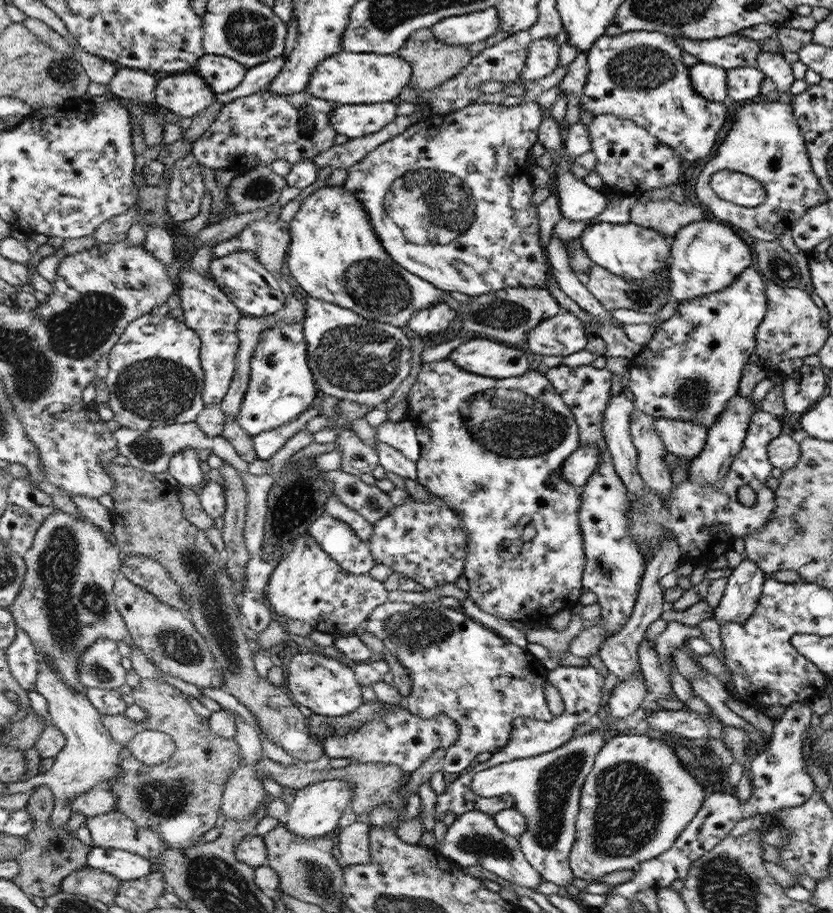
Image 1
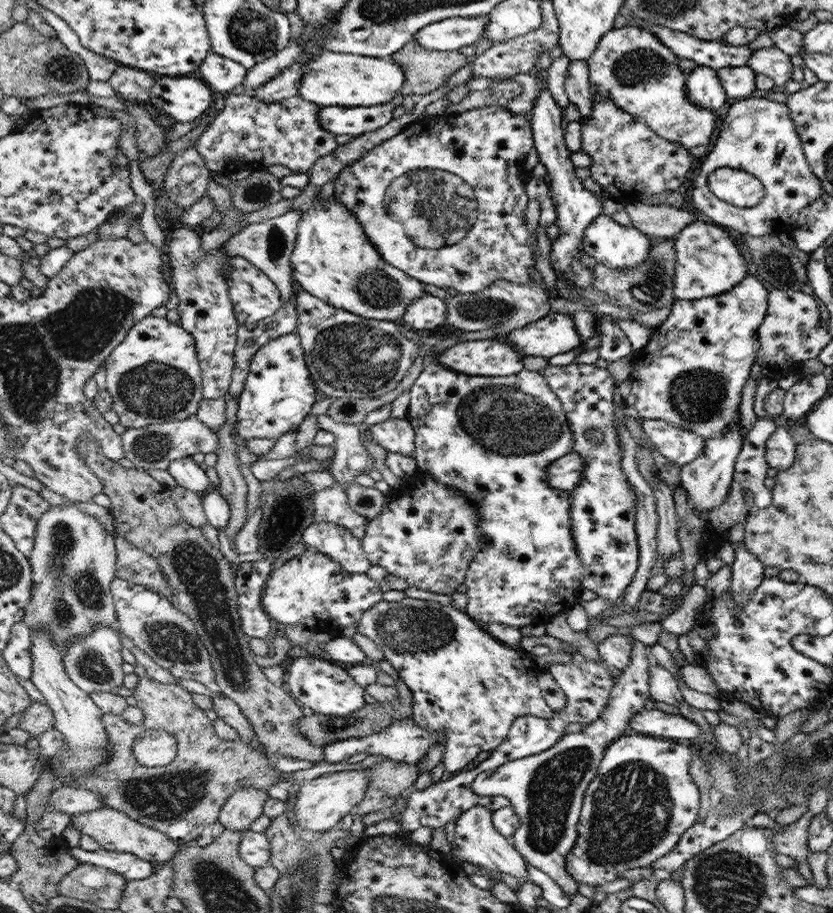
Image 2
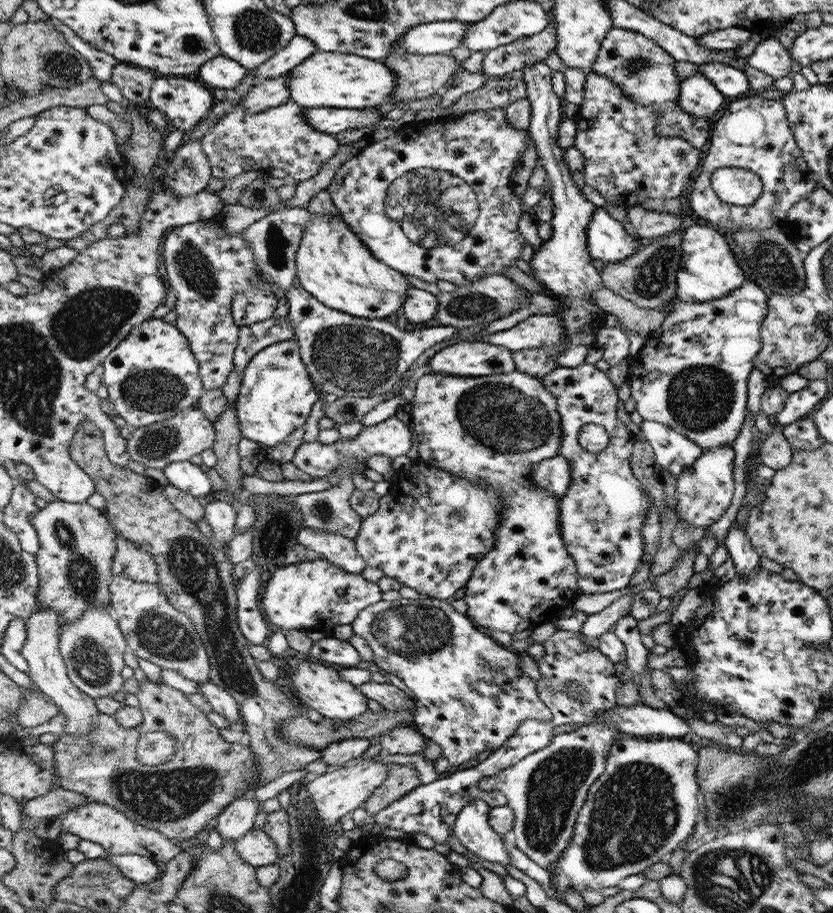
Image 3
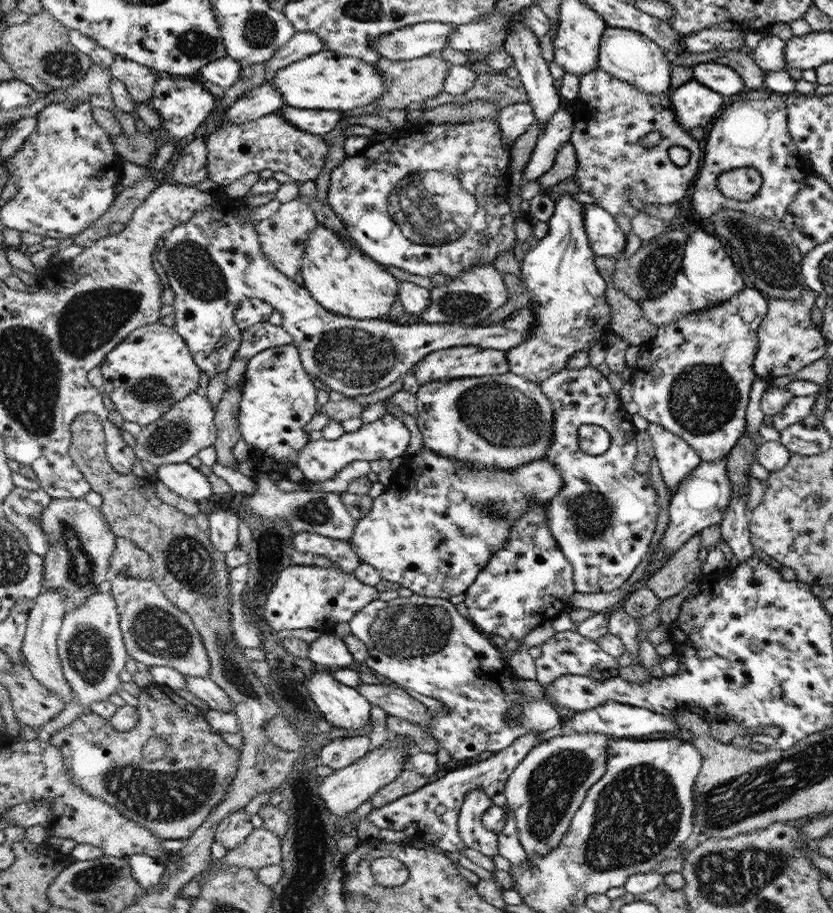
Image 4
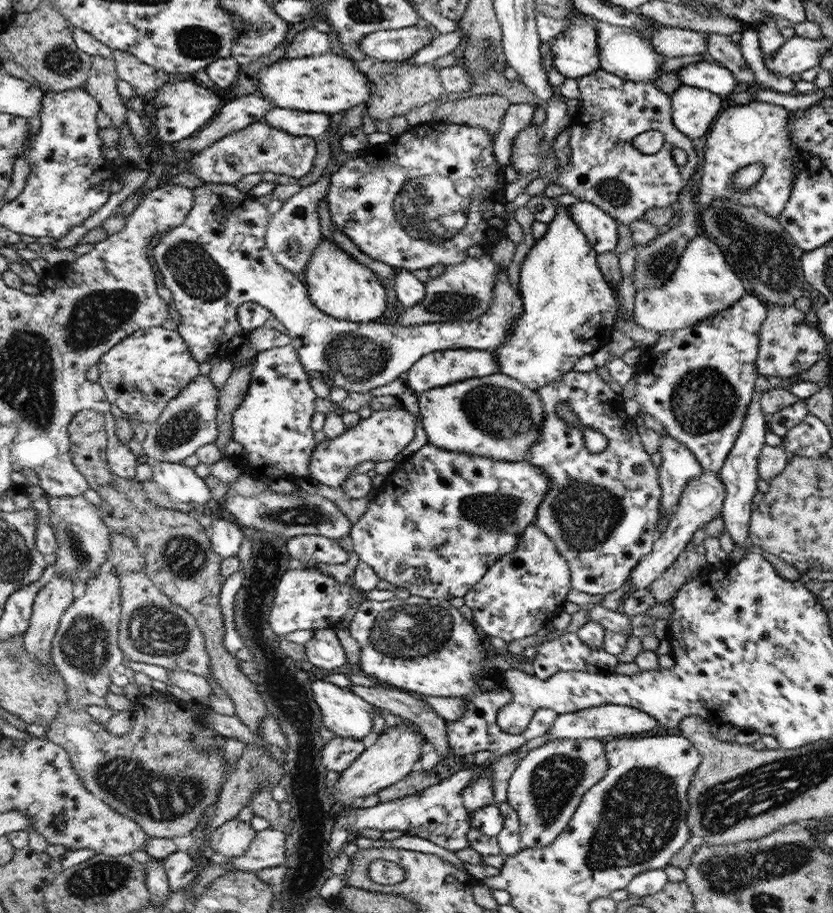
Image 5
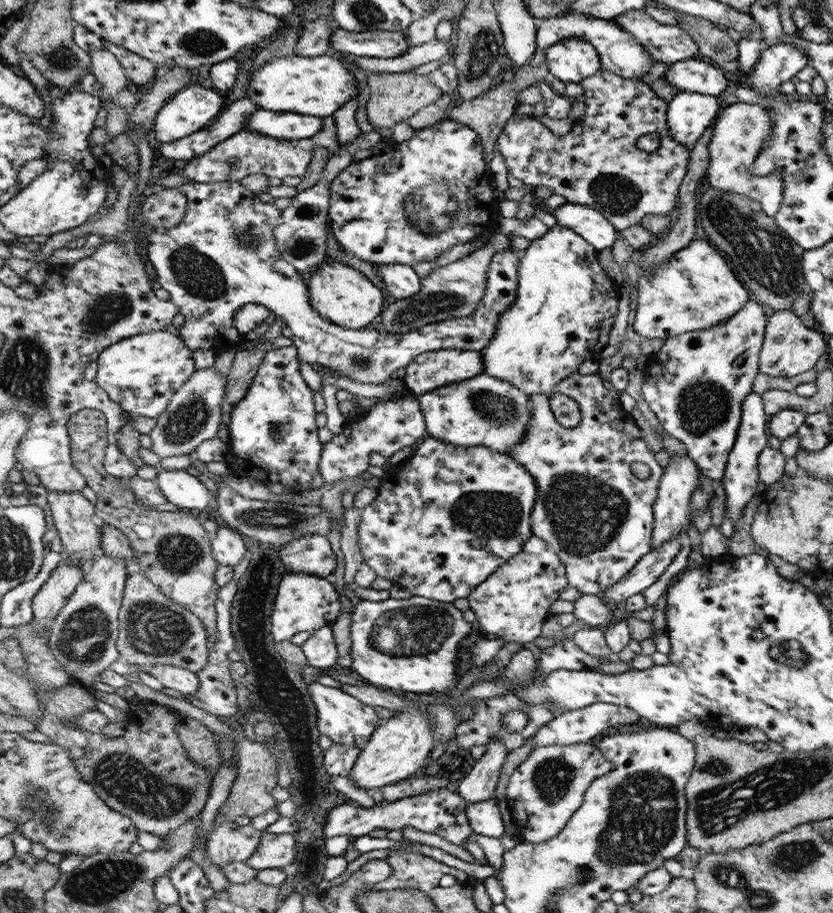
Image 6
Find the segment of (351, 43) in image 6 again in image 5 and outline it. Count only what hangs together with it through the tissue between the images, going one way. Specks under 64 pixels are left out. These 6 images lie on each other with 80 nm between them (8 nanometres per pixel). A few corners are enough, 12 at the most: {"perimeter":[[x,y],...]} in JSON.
{"perimeter":[[414,24],[381,30],[359,40],[362,54],[405,61],[437,35]]}

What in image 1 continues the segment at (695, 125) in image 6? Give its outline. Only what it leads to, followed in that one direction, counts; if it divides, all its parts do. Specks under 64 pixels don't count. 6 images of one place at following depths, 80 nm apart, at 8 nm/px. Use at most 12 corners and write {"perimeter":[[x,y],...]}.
{"perimeter":[[697,63],[690,68],[695,91],[724,102],[726,70]]}

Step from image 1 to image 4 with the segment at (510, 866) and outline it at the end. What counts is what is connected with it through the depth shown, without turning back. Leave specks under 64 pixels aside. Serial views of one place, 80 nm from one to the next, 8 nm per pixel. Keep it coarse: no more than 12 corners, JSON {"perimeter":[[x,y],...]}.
{"perimeter":[[479,788],[466,794],[460,838],[493,858],[498,835],[483,825],[493,800]]}

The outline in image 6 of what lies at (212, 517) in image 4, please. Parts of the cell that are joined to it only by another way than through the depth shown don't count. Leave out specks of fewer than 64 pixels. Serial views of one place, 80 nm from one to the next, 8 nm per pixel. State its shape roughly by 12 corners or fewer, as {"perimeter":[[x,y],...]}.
{"perimeter":[[218,525],[212,548],[219,564],[248,556],[241,534]]}

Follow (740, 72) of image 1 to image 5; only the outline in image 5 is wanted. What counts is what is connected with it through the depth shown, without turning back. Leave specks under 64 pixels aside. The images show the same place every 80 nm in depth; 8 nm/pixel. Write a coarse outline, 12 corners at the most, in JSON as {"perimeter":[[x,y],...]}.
{"perimeter":[[709,59],[677,70],[681,85],[731,94],[738,80]]}

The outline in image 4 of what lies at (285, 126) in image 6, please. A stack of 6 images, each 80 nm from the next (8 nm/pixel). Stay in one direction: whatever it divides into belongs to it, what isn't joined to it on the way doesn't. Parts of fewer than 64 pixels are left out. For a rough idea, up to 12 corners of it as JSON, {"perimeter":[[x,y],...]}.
{"perimeter":[[338,110],[278,111],[299,129],[321,136],[346,117]]}

